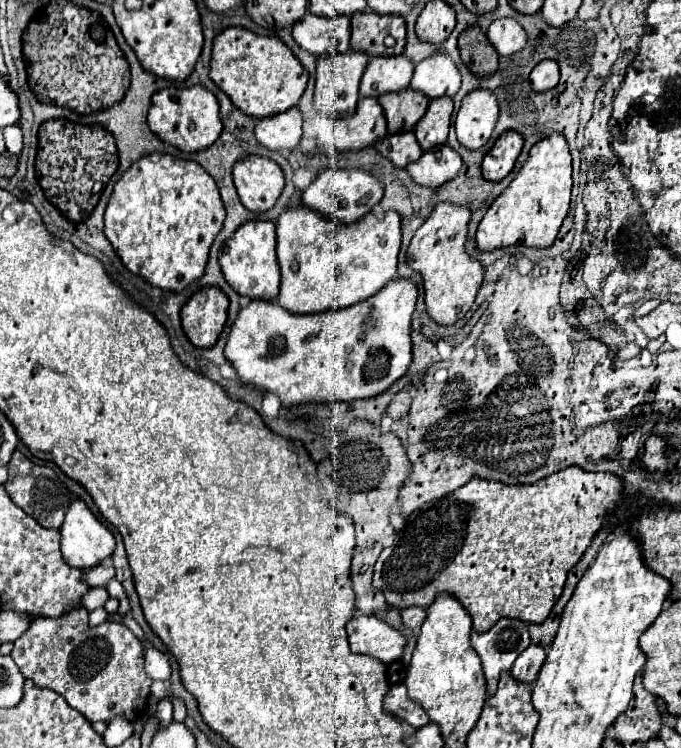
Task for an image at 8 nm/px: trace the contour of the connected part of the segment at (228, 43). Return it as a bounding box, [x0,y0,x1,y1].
[209,28,307,118]

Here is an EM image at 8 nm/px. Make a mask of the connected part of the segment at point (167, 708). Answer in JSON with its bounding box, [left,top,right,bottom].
[155,698,171,726]

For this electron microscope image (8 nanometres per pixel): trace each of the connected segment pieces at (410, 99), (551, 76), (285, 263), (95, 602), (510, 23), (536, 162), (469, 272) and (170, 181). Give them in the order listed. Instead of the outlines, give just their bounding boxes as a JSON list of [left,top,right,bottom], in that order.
[[379,90,429,134],[529,60,559,92],[277,206,401,314],[81,588,109,612],[487,18,527,56],[475,134,571,252],[407,202,483,326],[105,154,225,292]]

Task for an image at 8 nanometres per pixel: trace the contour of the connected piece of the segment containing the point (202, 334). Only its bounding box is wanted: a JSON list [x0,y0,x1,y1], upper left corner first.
[181,290,229,348]

